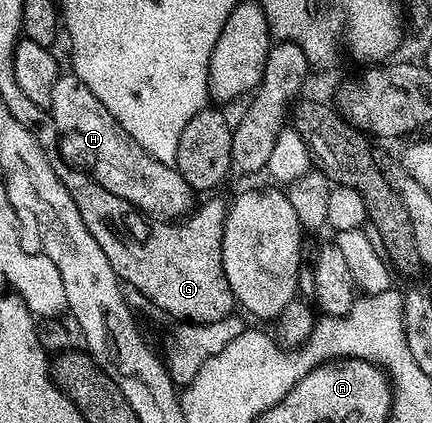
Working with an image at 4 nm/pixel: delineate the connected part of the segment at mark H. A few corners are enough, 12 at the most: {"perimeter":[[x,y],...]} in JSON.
{"perimeter":[[76,74],[47,109],[66,162],[157,220],[195,192],[156,162]]}

